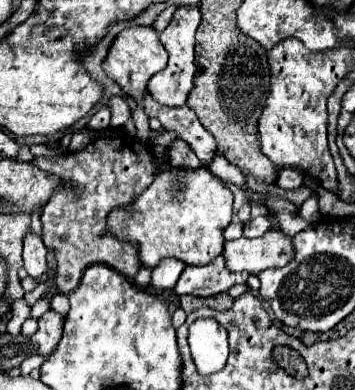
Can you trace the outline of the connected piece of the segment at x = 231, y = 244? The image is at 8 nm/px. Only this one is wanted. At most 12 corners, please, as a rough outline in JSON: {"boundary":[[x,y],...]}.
{"boundary":[[280,227],[226,241],[228,271],[284,267],[294,247]]}

